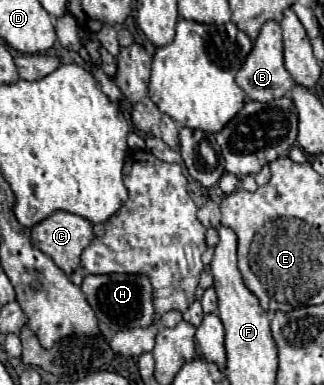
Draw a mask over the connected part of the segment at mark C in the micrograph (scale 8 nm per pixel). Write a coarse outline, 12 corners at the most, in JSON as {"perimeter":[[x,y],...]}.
{"perimeter":[[54,212],[30,230],[32,244],[68,276],[94,240],[92,224]]}

